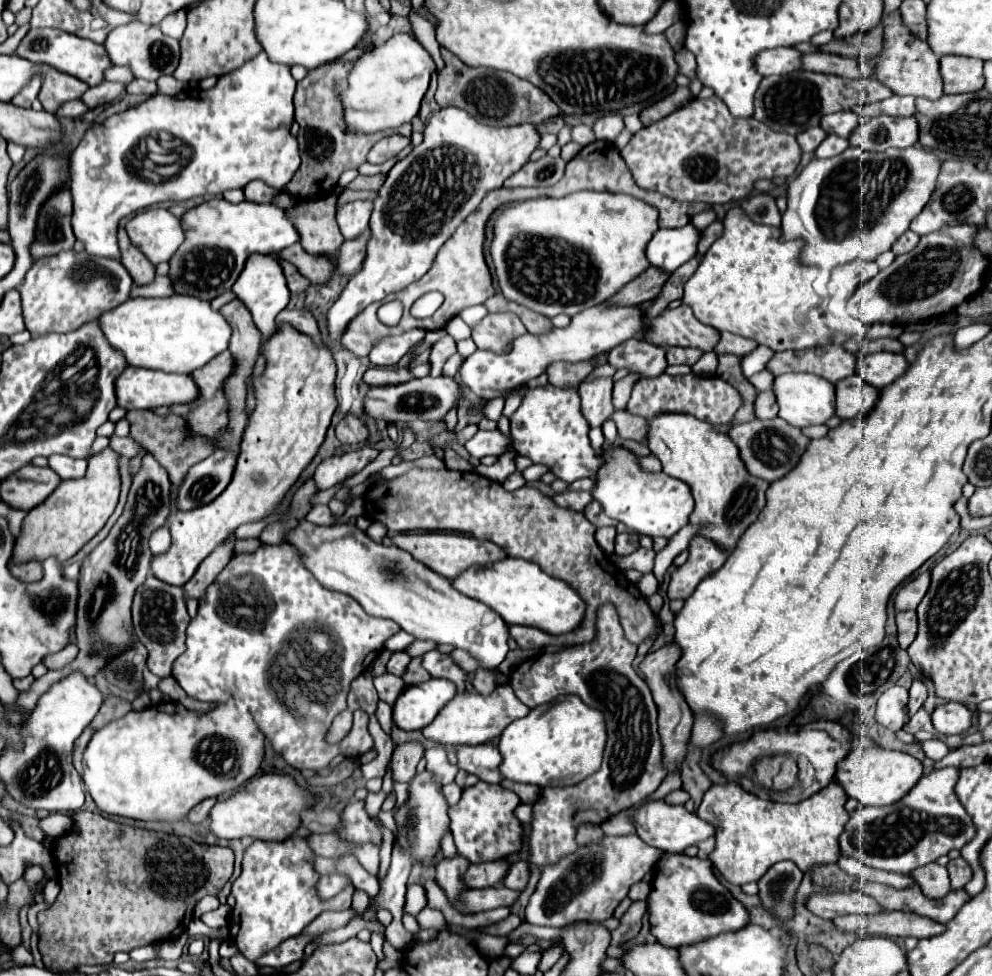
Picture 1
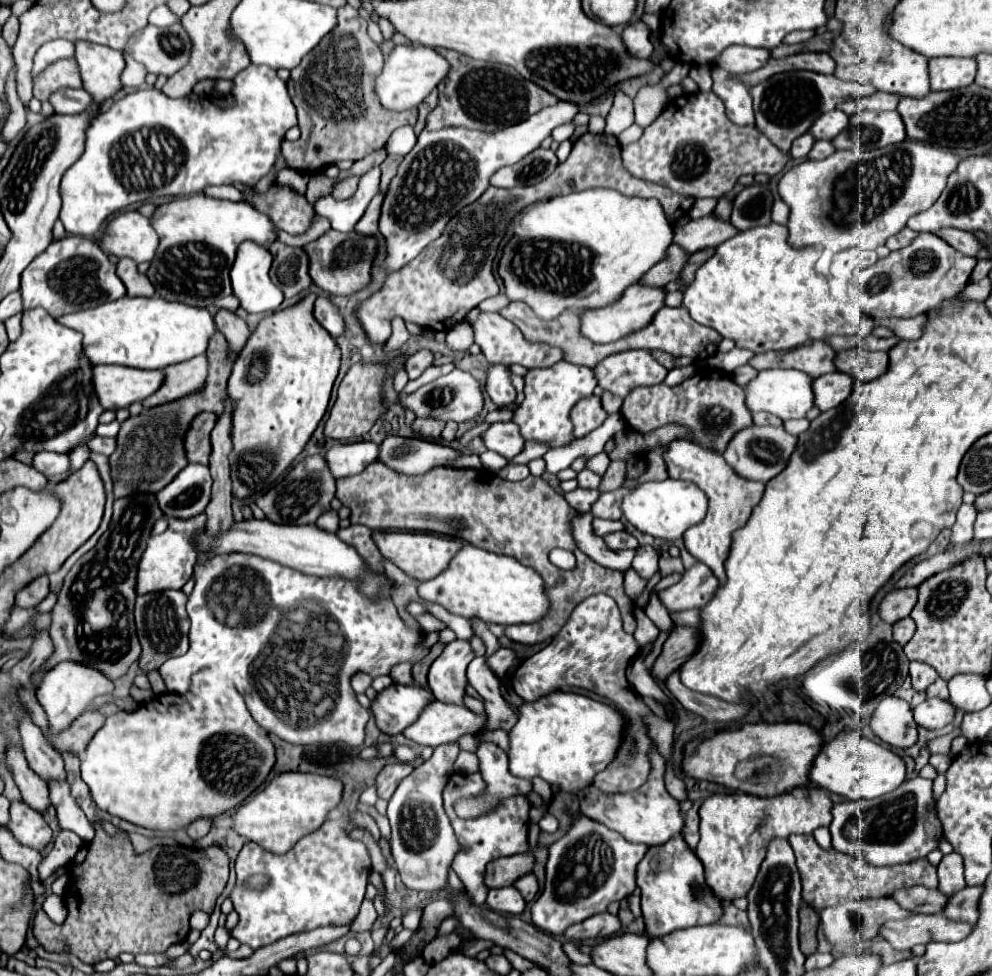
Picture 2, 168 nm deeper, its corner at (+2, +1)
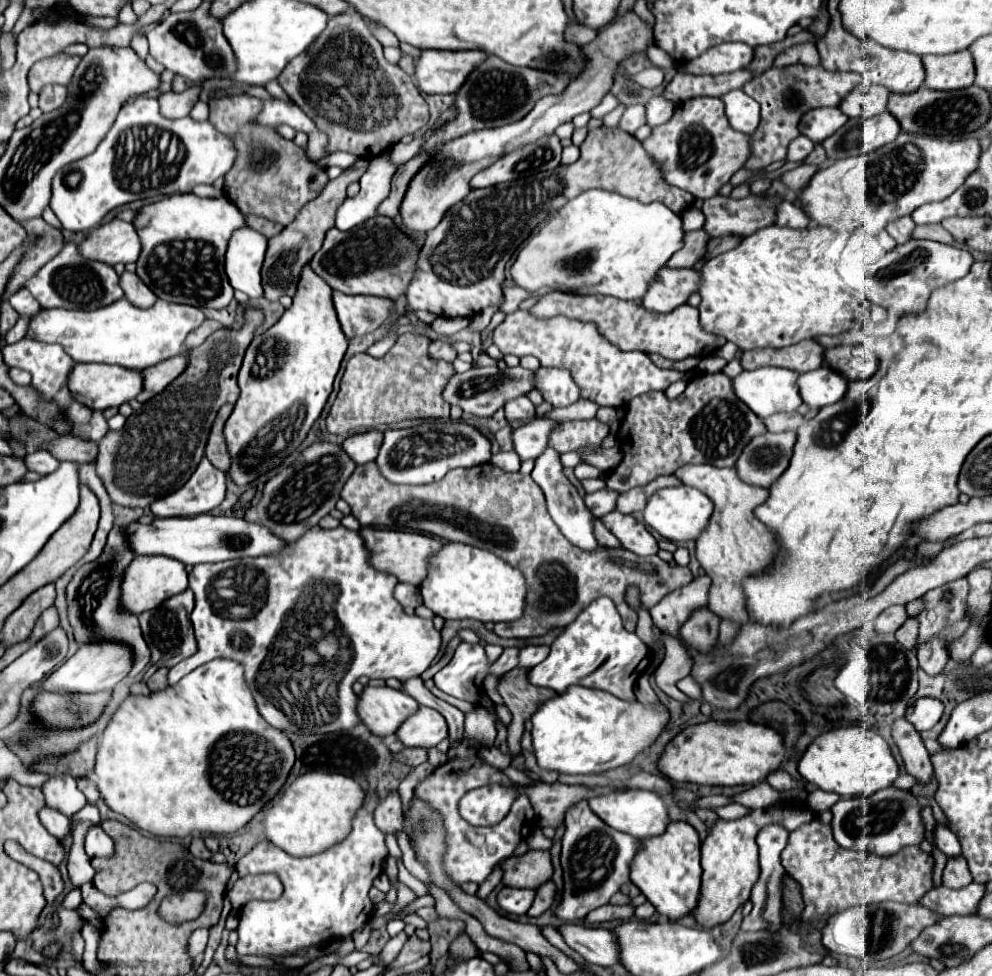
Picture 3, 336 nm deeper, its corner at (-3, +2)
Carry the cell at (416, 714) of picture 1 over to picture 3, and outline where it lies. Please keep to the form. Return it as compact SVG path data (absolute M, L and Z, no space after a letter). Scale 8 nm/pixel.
M388 686L364 688L358 702L358 714L370 732L378 736L394 734L402 722L418 710L418 702L402 692Z

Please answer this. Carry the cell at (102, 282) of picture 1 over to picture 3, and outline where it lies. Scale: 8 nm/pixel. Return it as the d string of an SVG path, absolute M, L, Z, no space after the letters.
M64 242L62 250L50 262L46 262L32 278L28 278L26 288L40 302L42 310L48 308L94 310L98 306L108 306L110 302L116 302L124 296L118 284L116 270L104 262L94 262L80 256L78 242Z

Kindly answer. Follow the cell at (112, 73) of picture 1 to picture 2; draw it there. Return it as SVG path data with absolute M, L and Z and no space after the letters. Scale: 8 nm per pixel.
M131 55L125 57L125 61L127 61L127 67L123 71L123 87L127 87L127 89L143 87L145 77L147 77L147 69L141 63L137 63Z

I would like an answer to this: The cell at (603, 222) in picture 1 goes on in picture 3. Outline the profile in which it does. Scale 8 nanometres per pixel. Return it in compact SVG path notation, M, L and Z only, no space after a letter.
M586 190L574 200L566 202L560 208L560 212L548 214L546 220L538 224L538 228L534 228L524 248L520 250L516 262L512 264L510 274L514 284L524 288L532 296L548 290L578 294L598 286L598 292L588 292L588 294L610 294L622 300L640 302L648 288L648 282L672 258L672 254L680 250L682 236L684 232L680 216L674 214L670 208L666 208L662 202L642 204L638 200L624 198L608 190Z

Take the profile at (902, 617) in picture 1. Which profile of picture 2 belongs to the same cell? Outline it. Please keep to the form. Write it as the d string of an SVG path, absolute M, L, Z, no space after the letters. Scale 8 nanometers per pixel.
M905 617L893 625L893 639L899 645L905 645L913 637L913 633L915 633L915 625L913 625L911 617Z

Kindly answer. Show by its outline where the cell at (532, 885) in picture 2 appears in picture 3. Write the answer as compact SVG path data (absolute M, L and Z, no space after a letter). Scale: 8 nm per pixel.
M552 882L542 884L542 888L536 890L536 898L532 908L528 910L528 916L540 916L544 910L548 910L554 902L554 894L556 894L556 886Z

